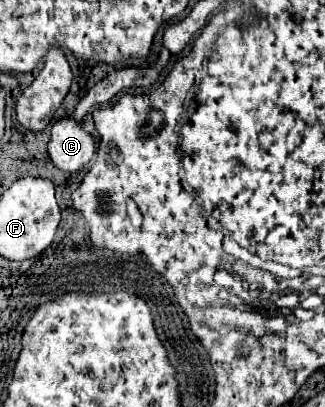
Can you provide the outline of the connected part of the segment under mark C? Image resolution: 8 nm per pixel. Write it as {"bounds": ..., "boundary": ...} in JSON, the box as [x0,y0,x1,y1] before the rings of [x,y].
{"bounds":[48,117,94,171],"boundary":[[[60,117],[52,125],[48,153],[62,171],[80,171],[94,157],[94,137],[72,117]]]}

